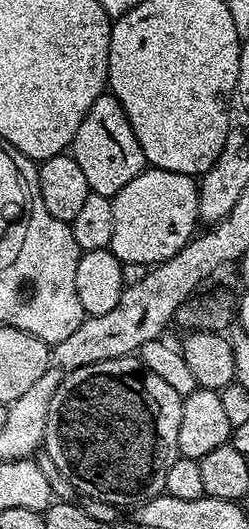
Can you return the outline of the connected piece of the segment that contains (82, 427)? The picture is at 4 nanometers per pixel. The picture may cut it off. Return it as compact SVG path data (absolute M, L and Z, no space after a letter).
M135 356L114 358L113 360L105 360L97 364L89 364L85 368L77 368L57 388L57 392L49 404L45 450L53 458L60 471L75 485L78 493L83 498L105 500L106 502L112 502L114 506L120 508L126 508L127 505L130 507L132 504L140 502L148 502L153 496L164 493L165 476L169 476L169 468L173 468L175 461L181 457L179 445L177 444L177 432L181 432L183 399L184 395L173 392L173 388L169 384L165 384L165 380L161 380L161 376L157 376L154 372L149 372L149 368L145 368L143 363Z

